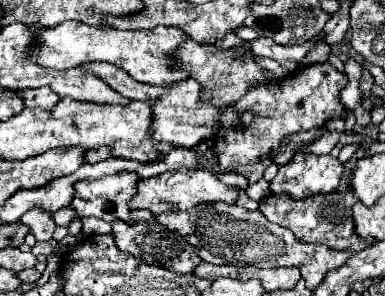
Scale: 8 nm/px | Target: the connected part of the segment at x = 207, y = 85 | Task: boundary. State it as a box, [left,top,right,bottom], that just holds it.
[177,39,269,107]

